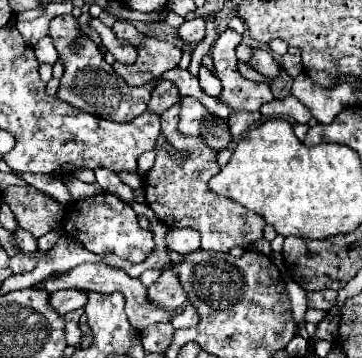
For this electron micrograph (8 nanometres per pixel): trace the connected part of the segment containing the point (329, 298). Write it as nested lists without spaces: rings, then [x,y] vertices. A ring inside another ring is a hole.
[[[323,290],[317,294],[307,294],[309,296],[309,308],[319,308],[319,310],[331,310],[337,302],[337,292],[333,290]]]

